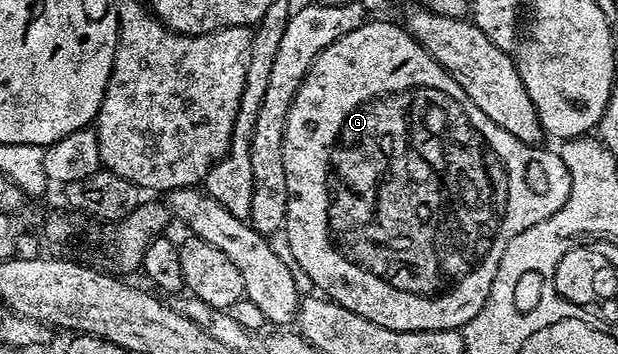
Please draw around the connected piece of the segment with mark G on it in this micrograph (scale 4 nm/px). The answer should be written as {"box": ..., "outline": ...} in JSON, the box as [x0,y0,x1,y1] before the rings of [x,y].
{"box":[282,20,572,332],"outline":[[[376,20],[371,24],[372,21],[367,26],[338,38],[336,43],[331,44],[326,50],[322,50],[322,54],[318,54],[318,58],[312,63],[312,68],[306,74],[306,78],[290,106],[290,114],[284,131],[284,141],[282,142],[282,162],[286,166],[286,178],[288,179],[289,198],[286,229],[290,236],[291,251],[298,258],[302,270],[306,270],[306,274],[313,279],[315,287],[327,299],[332,300],[335,304],[341,304],[346,310],[350,310],[378,326],[386,326],[386,330],[398,330],[399,332],[433,332],[434,330],[446,330],[447,328],[460,330],[475,318],[478,310],[482,310],[482,306],[490,294],[490,286],[494,286],[494,274],[498,274],[498,262],[502,262],[502,250],[506,250],[506,246],[512,241],[512,238],[522,234],[522,230],[530,230],[530,226],[538,226],[538,222],[542,222],[546,218],[558,214],[558,210],[562,210],[562,206],[572,189],[570,174],[562,162],[559,151],[552,150],[544,156],[543,147],[522,146],[520,141],[513,140],[509,132],[504,132],[502,126],[489,124],[488,119],[482,116],[477,108],[473,108],[472,103],[467,100],[466,90],[462,90],[462,86],[458,86],[454,82],[454,78],[448,75],[447,70],[442,68],[439,62],[432,59],[432,55],[425,52],[423,46],[408,34],[407,27],[392,28],[392,24],[388,20]]]}

